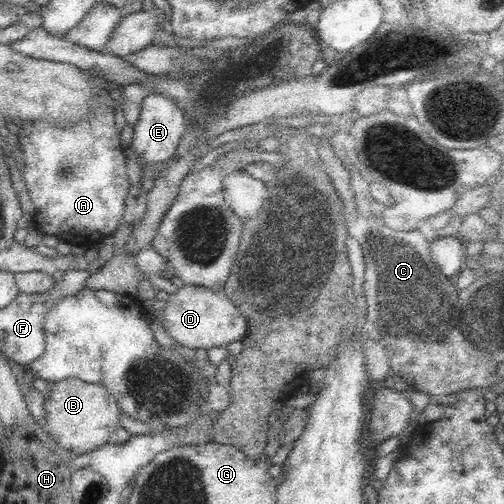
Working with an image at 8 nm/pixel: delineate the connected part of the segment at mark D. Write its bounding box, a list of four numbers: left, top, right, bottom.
[164,285,248,350]

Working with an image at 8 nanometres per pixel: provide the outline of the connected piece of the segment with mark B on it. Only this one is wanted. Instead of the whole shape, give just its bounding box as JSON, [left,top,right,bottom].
[45,377,121,456]

